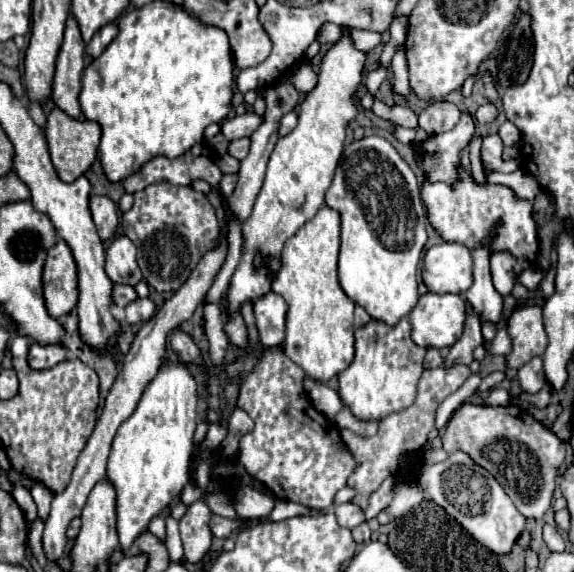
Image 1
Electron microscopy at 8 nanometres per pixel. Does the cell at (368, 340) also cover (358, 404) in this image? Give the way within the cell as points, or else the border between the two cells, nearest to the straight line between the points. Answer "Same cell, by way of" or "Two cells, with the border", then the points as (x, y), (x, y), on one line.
Same cell, by way of (370, 353)

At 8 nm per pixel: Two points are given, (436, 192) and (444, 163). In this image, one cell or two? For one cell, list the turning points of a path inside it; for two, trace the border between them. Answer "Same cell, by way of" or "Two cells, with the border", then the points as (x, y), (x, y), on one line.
Two cells, with the border (426, 178), (429, 178), (432, 182), (455, 182), (455, 179), (457, 178), (457, 167), (460, 164)

